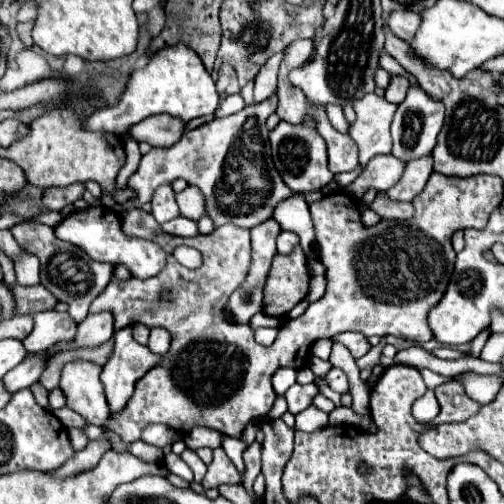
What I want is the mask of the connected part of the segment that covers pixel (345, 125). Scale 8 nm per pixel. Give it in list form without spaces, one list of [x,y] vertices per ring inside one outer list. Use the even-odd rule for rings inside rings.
[[[327,106],[327,108],[325,108],[325,112],[327,112],[329,122],[331,122],[339,132],[349,134],[351,124],[345,120],[345,116],[343,116],[343,110],[341,110],[341,108],[337,108],[337,106]]]

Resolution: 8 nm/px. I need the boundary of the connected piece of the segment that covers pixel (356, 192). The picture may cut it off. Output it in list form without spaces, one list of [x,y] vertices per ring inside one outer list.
[[[379,154],[371,158],[369,166],[357,176],[357,180],[351,184],[351,194],[355,198],[361,198],[367,188],[375,190],[389,190],[401,180],[401,174],[405,170],[405,162],[391,154]]]

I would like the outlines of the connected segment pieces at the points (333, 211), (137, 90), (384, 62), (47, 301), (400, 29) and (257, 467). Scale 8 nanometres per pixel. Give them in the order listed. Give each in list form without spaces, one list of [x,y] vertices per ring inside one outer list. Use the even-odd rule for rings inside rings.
[[[433,172],[425,190],[413,198],[415,214],[409,220],[381,220],[375,226],[365,226],[357,210],[355,198],[349,196],[345,190],[337,190],[329,196],[323,196],[319,202],[309,204],[311,218],[315,224],[315,240],[317,246],[321,246],[321,264],[325,266],[327,290],[325,296],[319,302],[309,304],[309,308],[299,318],[285,320],[271,346],[257,344],[247,324],[229,322],[223,314],[227,298],[237,286],[241,286],[241,280],[245,280],[247,270],[251,266],[251,240],[247,228],[225,224],[205,236],[199,234],[195,238],[179,238],[163,232],[153,214],[147,214],[139,208],[133,212],[125,212],[123,214],[125,232],[139,238],[151,238],[157,244],[161,244],[169,254],[167,266],[157,276],[147,280],[137,280],[137,278],[131,278],[127,282],[111,280],[107,288],[93,300],[89,312],[93,314],[111,312],[115,318],[115,330],[121,330],[121,326],[127,326],[131,322],[167,328],[173,336],[173,342],[161,364],[157,364],[141,380],[137,380],[129,404],[125,406],[125,410],[121,410],[121,414],[115,414],[107,420],[107,428],[115,430],[127,444],[137,442],[141,438],[141,430],[147,424],[165,424],[179,434],[187,434],[195,426],[205,426],[221,434],[239,438],[251,420],[267,416],[269,410],[273,408],[273,402],[277,398],[269,380],[273,372],[283,366],[303,368],[305,356],[309,354],[311,344],[315,340],[329,338],[345,330],[361,332],[367,338],[375,334],[377,336],[393,334],[419,344],[431,340],[433,334],[429,332],[427,326],[427,312],[429,308],[433,308],[433,304],[437,304],[437,300],[441,300],[455,266],[455,252],[451,248],[453,232],[463,228],[477,228],[477,230],[485,228],[491,212],[501,202],[503,202],[503,180],[497,176],[477,174],[469,178],[453,178]],[[177,244],[187,244],[197,248],[203,254],[203,266],[199,266],[197,270],[181,266],[173,258],[173,248]],[[161,290],[169,292],[167,300],[161,298]]]
[[[171,46],[153,54],[151,62],[145,68],[139,68],[131,74],[127,88],[115,106],[105,106],[95,110],[83,124],[89,132],[111,132],[115,136],[125,136],[127,128],[141,122],[153,114],[169,114],[189,122],[199,116],[209,116],[219,104],[219,94],[215,80],[209,76],[201,58],[189,46]]]
[[[383,52],[381,58],[379,58],[379,66],[385,68],[389,74],[403,74],[403,76],[409,78],[409,74],[407,74],[407,72],[405,72],[405,70],[403,70],[403,68],[401,68],[389,54],[385,54],[385,52]]]
[[[43,284],[13,286],[11,292],[17,300],[19,314],[37,314],[43,310],[53,310],[57,306],[57,298]]]
[[[403,8],[391,12],[389,18],[387,18],[387,24],[389,24],[389,28],[393,30],[395,36],[399,36],[405,42],[411,42],[415,32],[417,32],[417,28],[421,26],[421,16]]]
[[[259,442],[251,444],[251,446],[243,452],[243,461],[246,469],[243,486],[252,496],[255,503],[259,503],[260,498],[253,490],[255,479],[261,473],[261,444],[259,444]]]

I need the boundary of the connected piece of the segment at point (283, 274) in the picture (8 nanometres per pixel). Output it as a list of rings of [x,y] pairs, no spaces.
[[[301,246],[287,258],[273,258],[269,276],[265,280],[263,312],[269,316],[285,316],[299,304],[309,290],[309,274],[305,268],[305,254]]]

